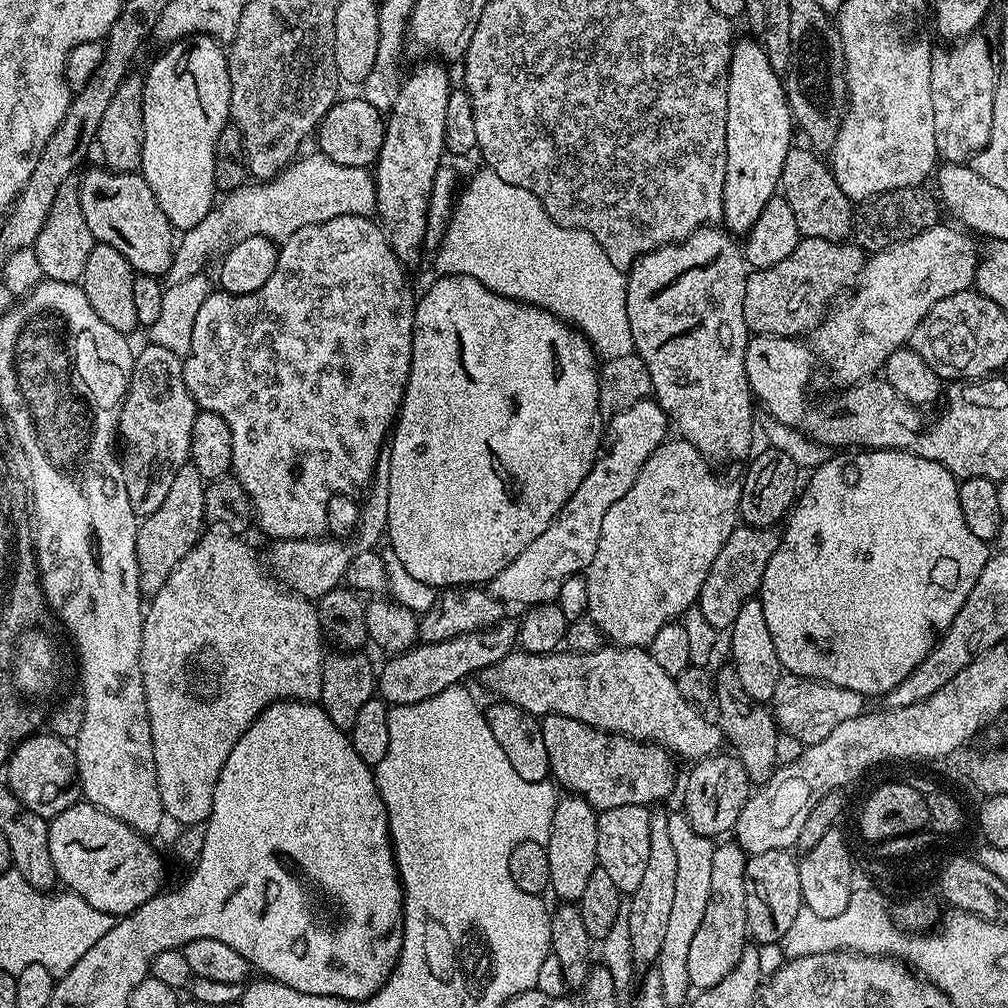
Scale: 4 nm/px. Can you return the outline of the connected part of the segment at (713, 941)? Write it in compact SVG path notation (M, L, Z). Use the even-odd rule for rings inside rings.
M735 842L729 844L717 843L713 850L711 863L711 889L710 900L706 905L706 914L703 915L701 925L695 932L687 956L687 973L691 987L696 990L713 988L738 966L738 958L742 958L746 945L749 943L748 923L746 922L746 866L748 856L743 848Z

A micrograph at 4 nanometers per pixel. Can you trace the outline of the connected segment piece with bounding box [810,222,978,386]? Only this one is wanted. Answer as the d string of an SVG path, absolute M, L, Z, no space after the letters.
M937 222L937 224L935 224L930 230L922 230L922 234L914 234L914 238L903 240L894 246L890 246L886 252L871 253L871 255L867 257L864 265L862 279L855 285L854 291L851 294L848 294L853 294L853 296L845 295L843 299L841 299L839 303L837 303L835 307L825 315L824 319L816 325L810 336L811 347L818 353L819 359L821 356L821 358L828 363L829 370L836 375L836 380L840 383L840 386L859 384L860 381L869 379L873 374L879 373L881 369L883 369L886 358L888 358L896 348L905 347L905 345L911 341L914 330L918 326L918 322L922 322L922 318L926 318L926 314L935 306L935 304L942 302L942 298L950 298L950 294L954 294L955 292L967 292L973 287L973 285L975 285L978 248L975 248L975 246L972 245L973 237L971 235L965 234L959 227L951 227L952 228L947 228L947 226L944 225L944 222Z

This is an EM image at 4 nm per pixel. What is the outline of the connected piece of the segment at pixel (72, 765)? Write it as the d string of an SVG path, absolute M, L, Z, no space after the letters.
M35 734L26 737L17 745L6 763L6 783L17 798L34 814L51 818L62 814L78 800L78 777L76 775L76 753L73 745L60 736Z

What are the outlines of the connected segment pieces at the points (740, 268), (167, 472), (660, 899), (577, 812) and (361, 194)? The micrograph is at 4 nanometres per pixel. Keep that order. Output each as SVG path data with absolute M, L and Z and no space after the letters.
M705 226L698 228L694 234L690 234L684 240L679 240L676 244L667 244L658 250L648 252L645 256L637 256L636 263L627 273L626 316L630 318L632 347L635 355L641 356L645 360L646 370L650 370L652 396L659 404L660 409L668 415L671 427L675 431L676 428L680 431L677 432L679 439L693 444L705 458L721 456L724 460L745 459L744 461L747 461L753 451L754 411L752 412L752 404L754 408L754 397L746 378L746 346L750 339L750 333L744 317L744 295L746 294L749 271L750 265L744 258L741 245L723 227Z
M145 343L145 348L135 353L132 362L132 377L128 383L128 392L124 396L124 403L120 405L120 423L118 425L118 436L122 441L122 448L124 444L124 456L122 452L122 459L120 460L120 469L124 471L124 481L126 482L126 494L130 498L130 506L134 510L137 518L143 518L154 514L154 510L158 510L158 506L162 506L162 501L166 499L166 493L169 492L170 486L174 483L174 474L178 474L178 470L184 464L189 463L190 457L188 451L190 450L190 434L194 430L194 418L198 411L196 400L190 394L190 390L186 386L186 378L184 377L184 362L181 356L168 350L163 346Z
M667 811L652 812L650 818L650 859L646 861L646 870L642 873L642 882L638 882L638 890L630 894L626 904L628 925L630 926L630 946L632 947L633 965L655 965L659 958L659 950L665 940L665 929L669 922L670 909L673 906L674 882L677 880L677 854L669 837Z
M575 794L561 797L555 806L551 832L546 845L550 858L551 891L562 902L576 902L582 896L587 879L597 868L597 811Z
M319 154L313 156L301 155L292 161L288 167L273 178L263 182L246 182L241 188L235 188L233 192L227 193L212 207L206 214L206 218L202 218L202 222L198 222L198 226L187 229L183 233L184 236L179 237L178 243L175 245L172 253L172 265L169 266L166 273L168 284L182 282L191 276L198 275L205 271L204 263L211 256L219 257L221 254L233 248L238 242L242 242L242 238L250 238L251 236L265 236L277 242L287 240L290 234L294 234L298 230L302 230L302 226L314 226L326 222L330 218L338 218L339 216L367 216L371 217L376 211L376 181L373 173L367 168L355 168L354 166L342 166L338 162L334 162L330 158Z

